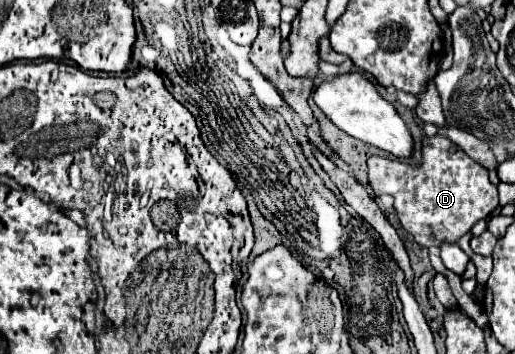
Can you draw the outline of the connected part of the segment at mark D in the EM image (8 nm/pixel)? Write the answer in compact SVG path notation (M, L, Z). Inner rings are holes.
M441 135L423 139L423 163L419 167L385 157L369 157L367 165L371 189L377 195L391 195L395 199L403 229L423 247L441 245L443 241L455 243L497 207L497 187L491 185L487 169L471 161L459 145Z

